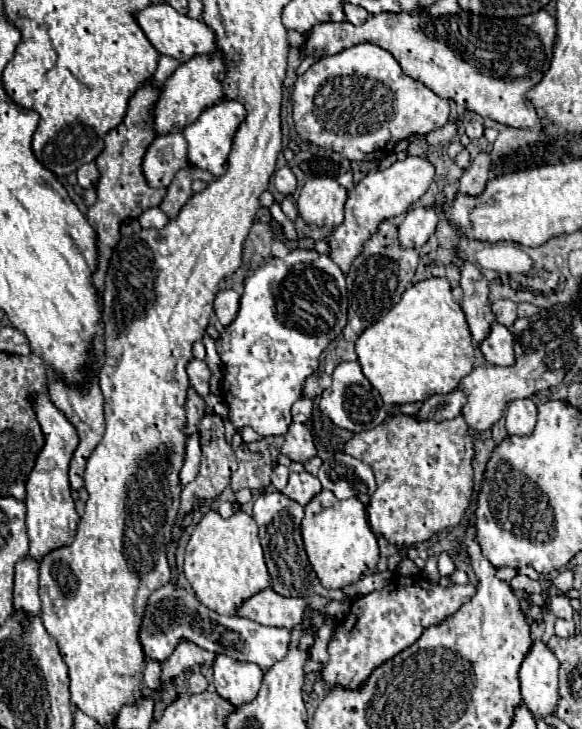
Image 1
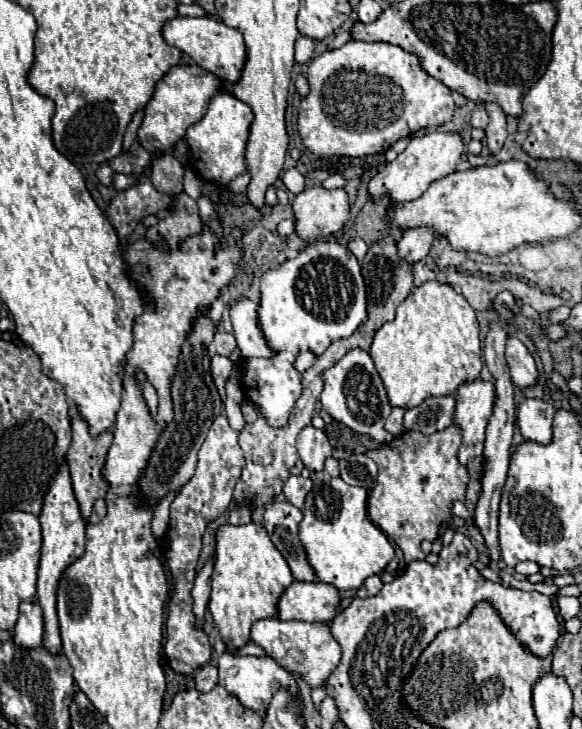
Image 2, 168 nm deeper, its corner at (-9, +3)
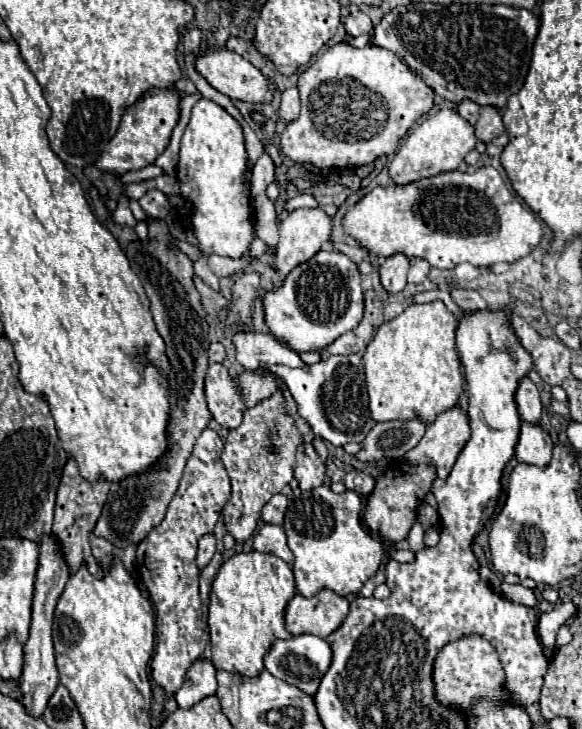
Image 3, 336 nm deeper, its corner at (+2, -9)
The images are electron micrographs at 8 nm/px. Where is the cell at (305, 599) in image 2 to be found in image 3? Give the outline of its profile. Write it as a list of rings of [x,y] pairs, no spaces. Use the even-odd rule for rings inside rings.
[[[320,590],[312,598],[296,594],[286,608],[286,628],[294,636],[314,634],[326,638],[348,616],[348,600],[332,590]]]

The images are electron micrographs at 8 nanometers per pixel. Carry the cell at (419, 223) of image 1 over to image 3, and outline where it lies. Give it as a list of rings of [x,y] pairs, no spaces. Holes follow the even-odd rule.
[[[394,254],[384,260],[384,264],[380,268],[380,282],[382,282],[384,290],[388,290],[390,294],[398,294],[404,290],[406,272],[410,266],[408,262],[410,260],[404,254]]]

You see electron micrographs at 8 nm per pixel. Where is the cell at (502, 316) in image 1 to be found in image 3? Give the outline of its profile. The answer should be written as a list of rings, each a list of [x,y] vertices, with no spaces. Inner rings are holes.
[[[454,288],[454,290],[450,290],[450,296],[458,304],[460,310],[476,310],[476,308],[480,310],[480,308],[488,306],[486,300],[474,290],[456,290]]]

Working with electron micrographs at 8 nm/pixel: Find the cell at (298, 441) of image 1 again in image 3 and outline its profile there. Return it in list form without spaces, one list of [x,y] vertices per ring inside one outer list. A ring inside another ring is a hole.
[[[302,442],[298,446],[296,462],[298,464],[296,464],[296,470],[294,470],[294,478],[300,482],[302,490],[314,490],[314,488],[324,484],[326,466],[318,458],[318,454],[316,454],[316,450],[310,442]]]

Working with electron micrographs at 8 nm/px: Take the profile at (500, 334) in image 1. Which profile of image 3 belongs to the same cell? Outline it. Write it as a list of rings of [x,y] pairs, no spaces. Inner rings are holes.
[[[530,378],[520,380],[520,386],[516,390],[516,404],[518,404],[518,412],[524,422],[540,424],[542,402],[540,402],[538,388],[534,386],[534,382]]]

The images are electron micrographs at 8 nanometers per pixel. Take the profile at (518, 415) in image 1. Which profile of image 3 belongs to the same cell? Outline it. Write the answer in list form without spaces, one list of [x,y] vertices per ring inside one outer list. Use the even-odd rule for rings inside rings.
[[[522,422],[520,440],[516,446],[516,460],[534,466],[546,466],[552,460],[552,440],[540,426]]]

